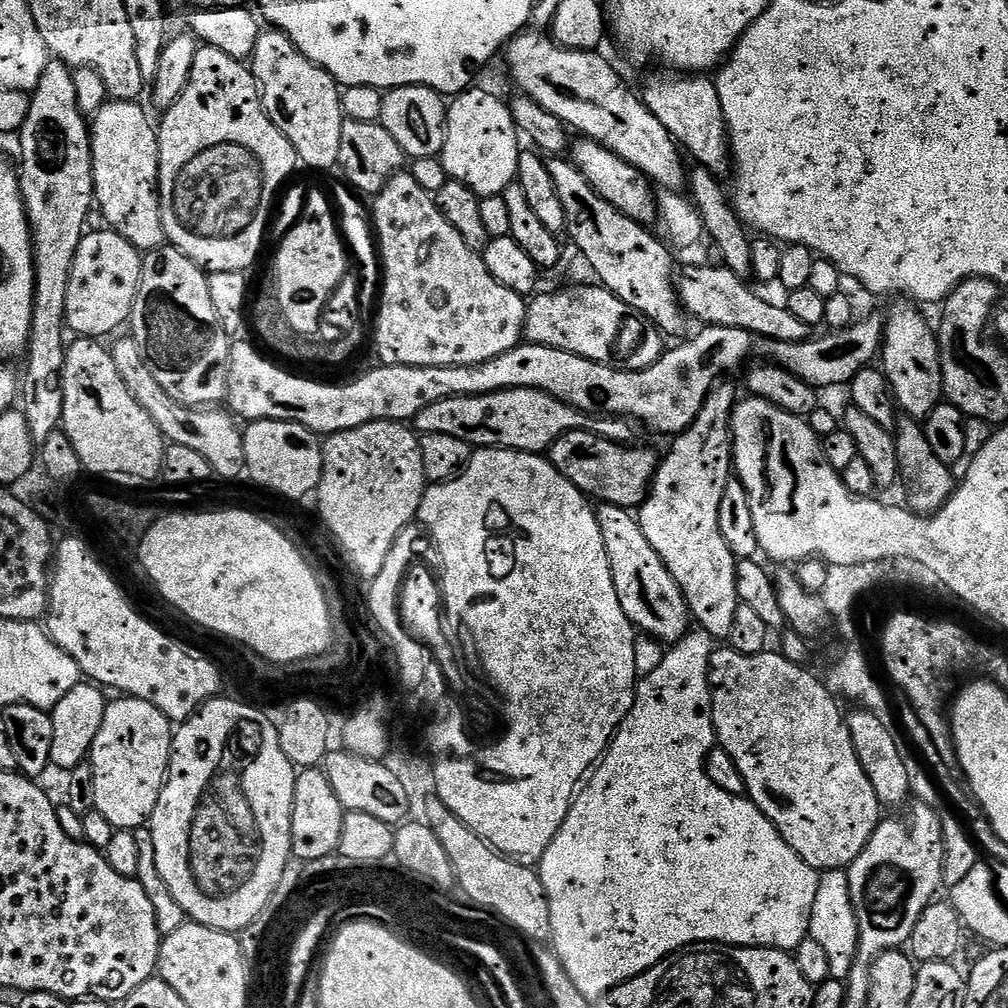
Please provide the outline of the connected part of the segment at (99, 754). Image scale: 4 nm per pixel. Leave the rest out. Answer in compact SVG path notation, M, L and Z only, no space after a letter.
M124 696L112 700L106 714L102 718L102 730L98 730L98 738L94 738L94 746L90 753L90 763L94 770L94 802L95 811L106 818L117 830L135 830L143 828L152 819L152 811L158 802L164 781L168 778L168 763L172 757L173 721L168 719L158 706L137 696Z

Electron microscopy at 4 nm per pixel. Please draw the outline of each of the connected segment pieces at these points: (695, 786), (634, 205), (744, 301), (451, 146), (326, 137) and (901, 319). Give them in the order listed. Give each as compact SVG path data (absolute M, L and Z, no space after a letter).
M699 626L693 627L665 651L658 670L654 670L637 683L636 697L626 718L612 737L608 751L587 777L583 787L577 791L576 799L572 801L572 809L566 814L554 842L550 842L544 859L538 865L540 881L546 890L550 906L551 947L562 962L562 966L566 966L570 982L578 986L582 998L586 998L589 1002L600 1001L605 994L617 988L622 982L641 976L666 957L693 946L715 944L737 948L778 948L781 952L791 953L809 937L811 911L817 897L821 873L809 866L784 841L775 824L768 819L768 815L758 805L752 803L747 795L726 794L726 790L722 790L722 786L714 786L714 782L708 776L708 755L718 744L716 727L712 721L712 684L708 681L708 667L713 651L712 636L706 634L706 630L702 630Z
M580 138L571 145L570 159L576 168L586 178L586 182L592 187L600 197L606 202L610 202L626 218L634 218L634 222L645 226L652 226L657 223L658 196L654 191L654 185L647 176L644 176L630 162L618 158L609 148L604 148L598 142L587 138Z
M723 266L688 268L678 276L678 291L684 311L693 321L701 320L701 325L737 328L753 332L756 336L765 336L767 340L781 340L791 344L813 339L813 328L806 326L806 322L799 318L794 318L787 306L780 305L779 308L778 305L763 300L744 284L747 283L741 277L735 276L729 268Z
M473 86L447 105L444 148L438 159L450 180L470 186L476 196L499 196L516 180L522 151L519 139L511 107L494 93Z
M279 30L261 31L254 46L250 67L260 89L264 113L282 130L294 146L297 161L312 168L333 168L339 165L338 142L342 142L342 126L346 119L340 107L341 85L326 70L296 49L286 33Z
M900 302L888 312L882 345L882 371L896 398L899 411L917 422L923 421L941 403L944 379L940 365L940 342L921 309L912 302Z

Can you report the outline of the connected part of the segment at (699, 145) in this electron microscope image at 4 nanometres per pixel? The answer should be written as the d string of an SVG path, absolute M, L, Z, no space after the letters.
M668 70L660 72L654 73L645 82L642 91L642 99L650 114L654 114L654 118L666 126L672 139L689 157L692 155L696 159L699 167L709 168L717 174L723 174L727 168L729 171L728 124L724 121L715 83L704 74L673 74Z

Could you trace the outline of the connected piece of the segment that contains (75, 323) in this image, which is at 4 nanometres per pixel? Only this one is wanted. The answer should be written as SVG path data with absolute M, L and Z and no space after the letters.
M114 230L104 232L85 231L78 246L78 254L74 254L74 266L70 270L70 290L66 290L66 314L64 323L69 333L80 338L105 338L111 332L119 333L120 327L127 325L132 319L134 302L138 298L138 286L142 278L144 257L139 248L135 248L126 238L122 238Z

